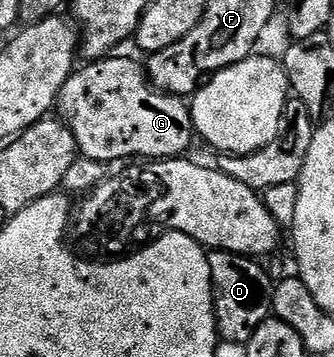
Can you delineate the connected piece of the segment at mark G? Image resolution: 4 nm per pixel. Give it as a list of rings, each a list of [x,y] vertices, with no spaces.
[[[108,56],[98,60],[88,61],[87,66],[80,65],[70,76],[69,80],[65,80],[65,84],[59,93],[59,101],[57,103],[57,114],[60,119],[73,132],[75,137],[75,148],[80,155],[83,154],[91,162],[119,162],[122,158],[131,158],[127,160],[162,160],[165,158],[178,158],[188,153],[187,149],[191,146],[191,138],[193,139],[193,127],[191,125],[191,107],[182,97],[173,94],[164,94],[155,89],[151,85],[146,69],[142,65],[139,66],[131,58],[115,58],[119,56]]]

